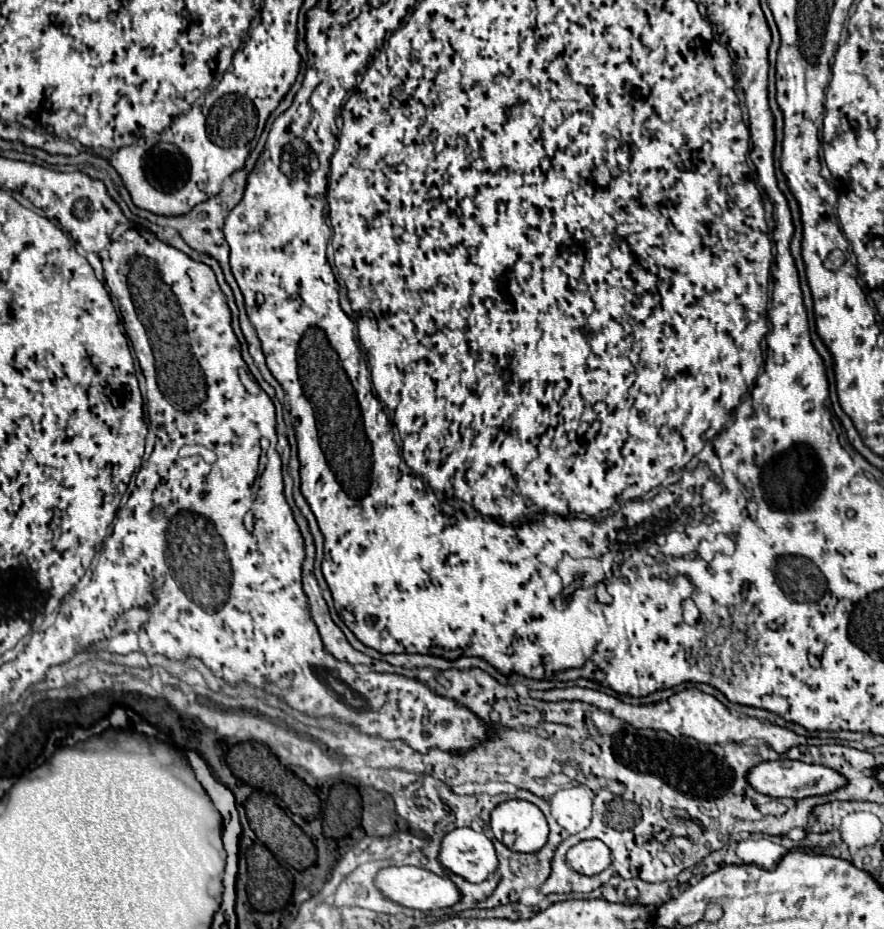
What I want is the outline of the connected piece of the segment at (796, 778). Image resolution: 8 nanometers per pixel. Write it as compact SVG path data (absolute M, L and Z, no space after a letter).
M779 759L779 761L765 761L757 767L751 769L749 773L749 783L771 797L793 797L793 799L803 799L803 797L813 797L813 795L829 795L841 787L847 785L847 777L837 773L835 769L829 769L825 765L807 765L801 761L791 761L791 759Z

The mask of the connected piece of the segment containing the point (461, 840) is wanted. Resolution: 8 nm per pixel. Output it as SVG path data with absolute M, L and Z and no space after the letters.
M471 827L453 829L443 837L439 861L451 873L461 875L471 883L485 881L499 865L493 841Z

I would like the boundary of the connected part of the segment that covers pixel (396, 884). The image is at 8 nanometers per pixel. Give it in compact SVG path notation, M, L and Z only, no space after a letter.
M387 867L381 869L377 873L375 885L381 889L381 893L385 897L389 897L391 901L411 907L411 909L419 909L419 911L431 911L431 909L443 909L443 907L451 907L457 901L461 901L461 891L457 889L457 885L449 879L449 877L439 877L427 869L419 869L419 867Z

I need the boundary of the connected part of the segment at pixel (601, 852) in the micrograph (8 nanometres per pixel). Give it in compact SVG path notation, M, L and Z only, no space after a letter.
M581 841L567 853L567 863L581 875L597 875L611 865L611 849L599 841Z

